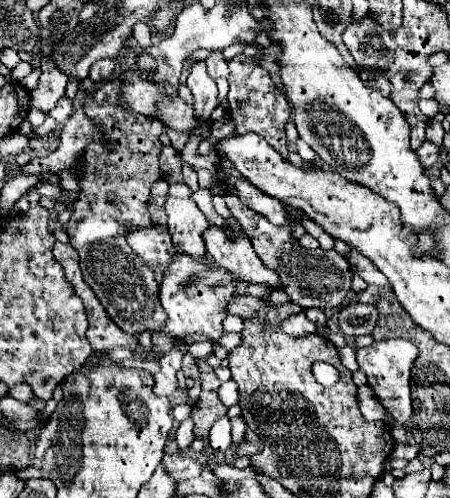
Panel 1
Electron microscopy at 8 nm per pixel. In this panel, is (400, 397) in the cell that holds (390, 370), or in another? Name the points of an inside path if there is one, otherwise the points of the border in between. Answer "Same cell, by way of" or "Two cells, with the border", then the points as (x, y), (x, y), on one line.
Same cell, by way of (397, 384)

